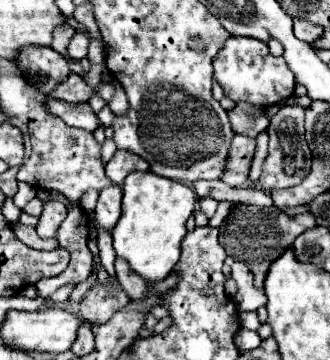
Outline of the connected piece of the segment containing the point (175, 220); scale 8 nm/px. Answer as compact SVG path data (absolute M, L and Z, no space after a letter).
M154 172L128 174L122 190L122 216L112 228L116 256L128 260L132 272L146 282L160 282L174 270L180 258L180 242L186 234L186 220L194 212L196 194L186 184L156 176Z

